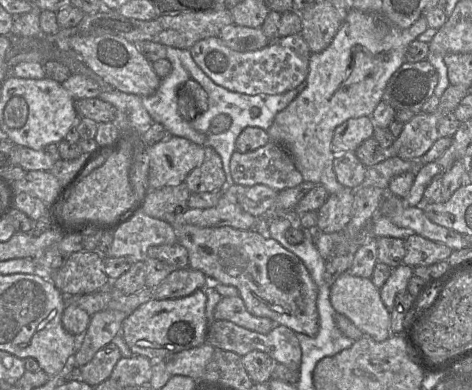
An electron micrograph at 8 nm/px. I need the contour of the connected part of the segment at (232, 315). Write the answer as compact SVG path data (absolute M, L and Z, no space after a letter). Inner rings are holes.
M222 297L214 309L215 320L227 320L238 326L261 334L267 334L276 324L267 317L257 317L250 314L245 308L241 297Z

